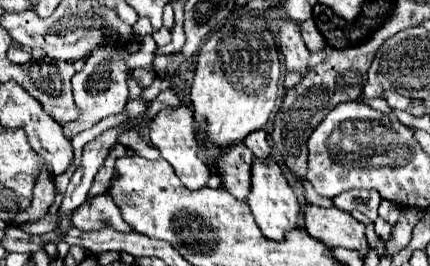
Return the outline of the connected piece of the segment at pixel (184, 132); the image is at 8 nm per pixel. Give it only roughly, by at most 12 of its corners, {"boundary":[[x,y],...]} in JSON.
{"boundary":[[188,106],[160,110],[150,140],[186,188],[206,186]]}

